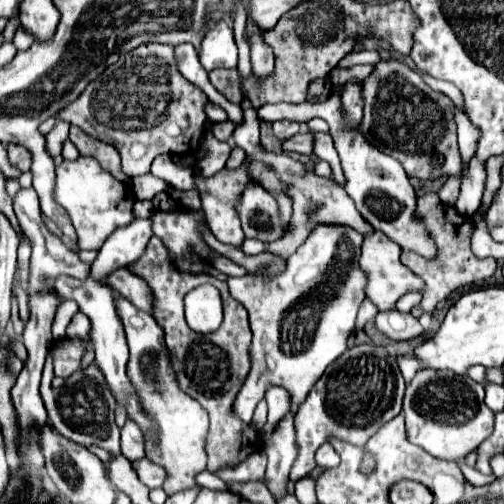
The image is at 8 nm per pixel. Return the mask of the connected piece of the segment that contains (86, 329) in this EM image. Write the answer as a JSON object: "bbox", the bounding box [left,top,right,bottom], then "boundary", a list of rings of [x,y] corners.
{"bbox":[66,313,90,339],"boundary":[[[76,313],[66,329],[66,337],[82,337],[88,339],[90,333],[90,321],[88,317],[84,317],[84,313]]]}

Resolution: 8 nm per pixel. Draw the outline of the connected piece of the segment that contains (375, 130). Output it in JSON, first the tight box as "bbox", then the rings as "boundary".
{"bbox":[360,59,460,179],"boundary":[[[388,59],[374,65],[374,71],[364,81],[364,119],[360,125],[366,139],[378,147],[382,153],[398,159],[410,177],[418,179],[436,179],[440,175],[458,175],[460,173],[460,153],[456,143],[456,121],[454,121],[454,103],[434,89],[430,89],[420,73],[410,69],[404,61]]]}

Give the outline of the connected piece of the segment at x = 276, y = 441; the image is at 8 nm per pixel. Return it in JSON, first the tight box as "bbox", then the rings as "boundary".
{"bbox":[266,413,296,501],"boundary":[[[288,413],[280,421],[280,425],[274,429],[270,441],[266,443],[266,455],[268,455],[268,471],[266,471],[266,487],[270,489],[272,497],[278,501],[282,499],[288,483],[290,467],[296,459],[296,435],[294,435],[294,415]]]}

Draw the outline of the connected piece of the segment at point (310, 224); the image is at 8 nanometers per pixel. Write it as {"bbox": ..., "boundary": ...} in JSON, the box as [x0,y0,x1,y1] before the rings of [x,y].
{"bbox":[232,101,374,259],"boundary":[[[242,101],[240,107],[244,113],[244,119],[242,119],[242,123],[236,125],[232,141],[236,147],[242,147],[246,151],[246,155],[250,159],[250,175],[254,179],[258,179],[266,191],[286,191],[294,201],[292,229],[286,233],[286,237],[270,243],[270,247],[266,245],[268,253],[272,253],[274,257],[280,257],[280,259],[290,257],[298,249],[298,245],[304,243],[308,233],[318,223],[344,223],[344,225],[354,227],[362,235],[374,233],[372,225],[368,225],[368,221],[364,221],[364,217],[360,217],[354,201],[348,197],[348,193],[340,185],[334,183],[334,179],[322,179],[322,177],[316,177],[314,173],[304,173],[304,165],[290,159],[286,153],[276,155],[276,153],[266,151],[260,145],[260,131],[258,131],[260,119],[256,117],[256,109],[252,109],[252,105],[248,105],[248,101]]]}

